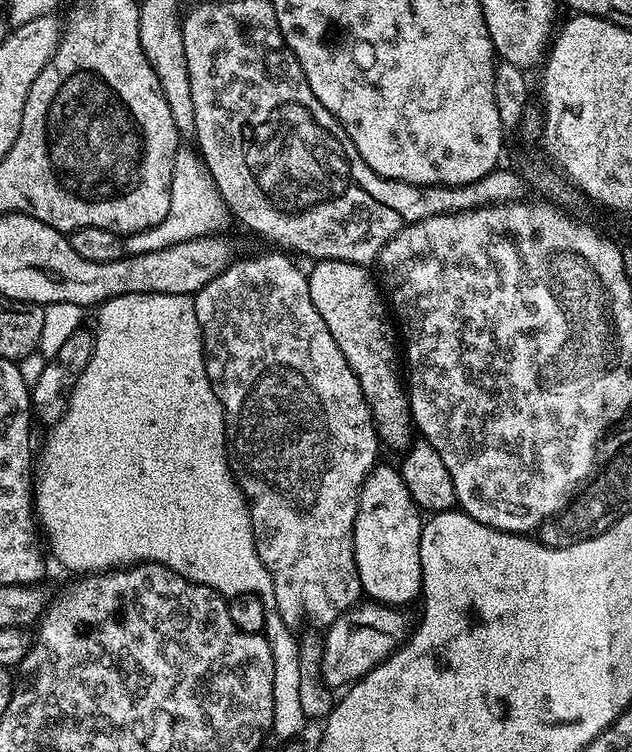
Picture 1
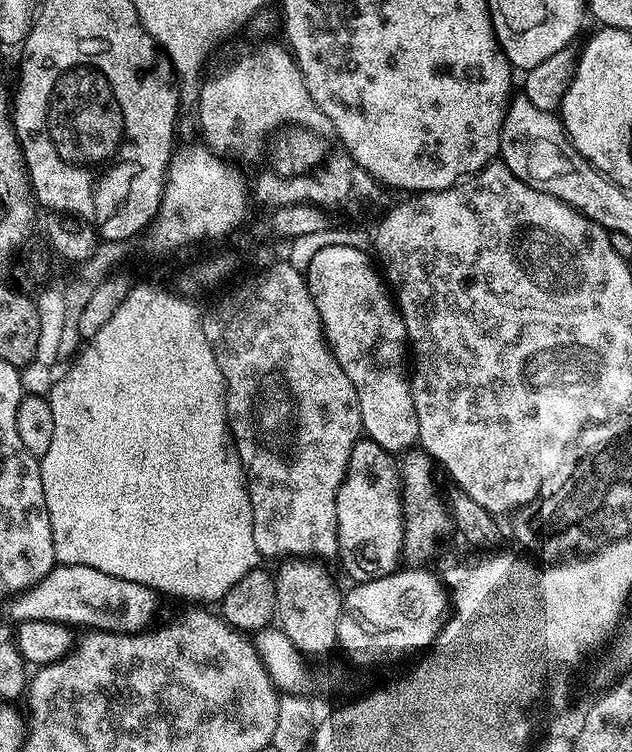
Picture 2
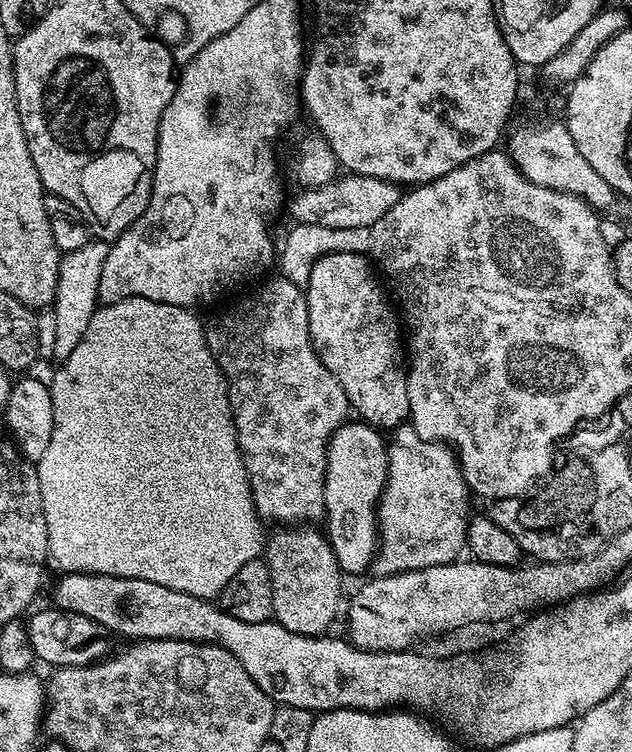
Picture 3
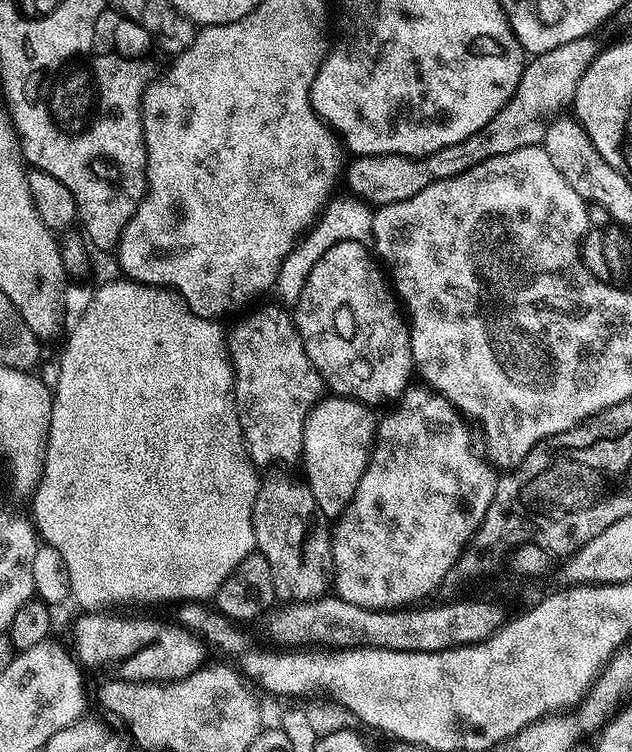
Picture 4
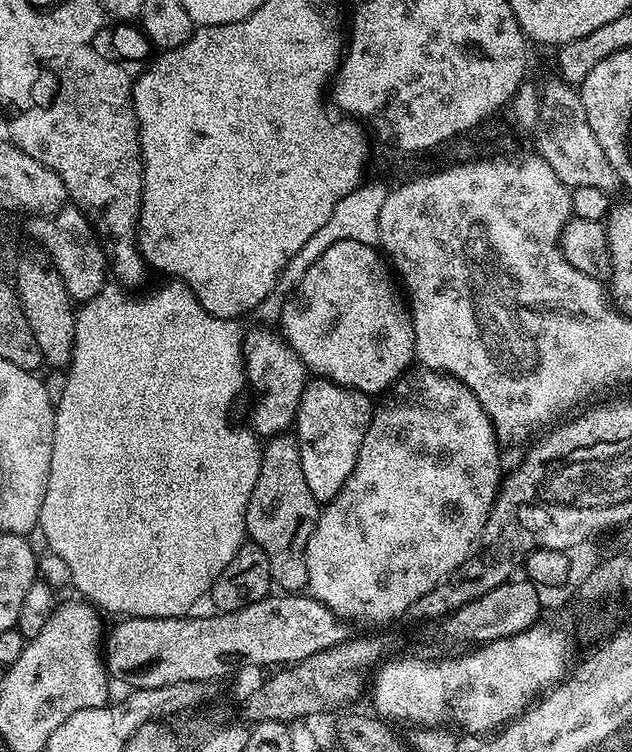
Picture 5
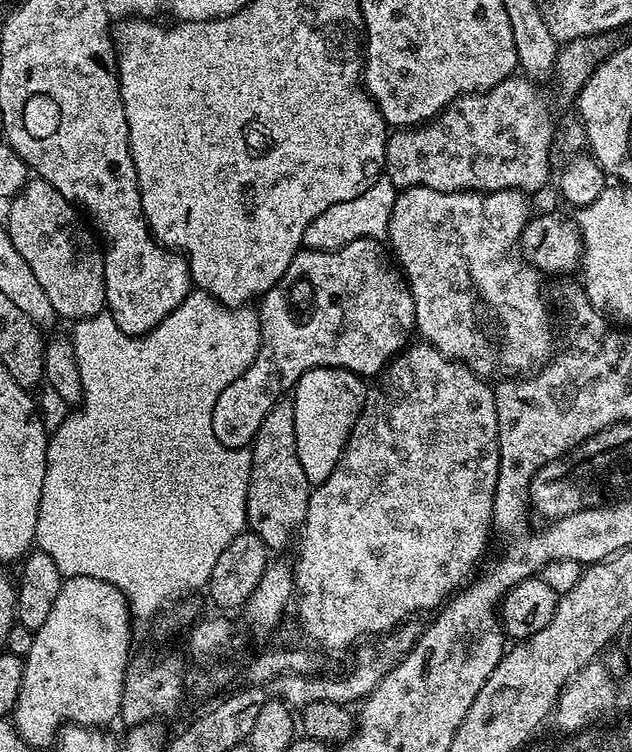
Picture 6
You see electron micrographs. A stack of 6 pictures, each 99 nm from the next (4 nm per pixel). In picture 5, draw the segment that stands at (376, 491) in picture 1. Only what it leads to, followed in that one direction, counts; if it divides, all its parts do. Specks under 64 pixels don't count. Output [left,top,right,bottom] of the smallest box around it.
[294,378,372,502]

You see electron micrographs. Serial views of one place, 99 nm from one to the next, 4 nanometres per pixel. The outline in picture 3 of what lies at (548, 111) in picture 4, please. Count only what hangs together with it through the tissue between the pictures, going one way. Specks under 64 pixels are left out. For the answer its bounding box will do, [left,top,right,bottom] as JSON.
[286,172,402,230]

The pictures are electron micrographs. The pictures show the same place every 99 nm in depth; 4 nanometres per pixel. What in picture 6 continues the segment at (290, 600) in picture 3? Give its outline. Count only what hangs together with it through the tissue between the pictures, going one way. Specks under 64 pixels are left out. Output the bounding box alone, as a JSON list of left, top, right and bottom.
[246,398,310,550]

